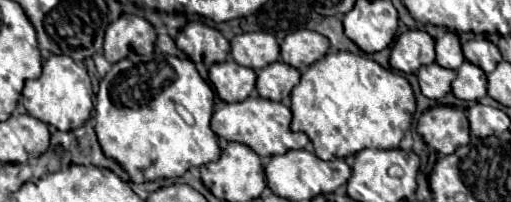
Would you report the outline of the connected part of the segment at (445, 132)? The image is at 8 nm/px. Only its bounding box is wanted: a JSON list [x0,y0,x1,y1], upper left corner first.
[417,106,469,154]

